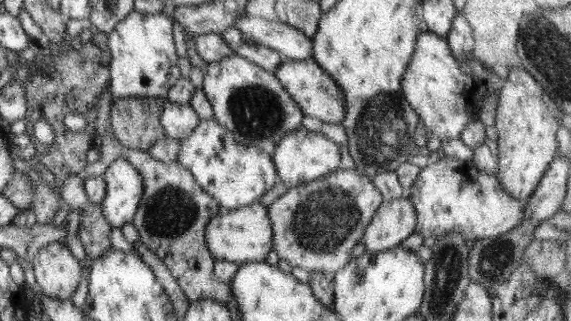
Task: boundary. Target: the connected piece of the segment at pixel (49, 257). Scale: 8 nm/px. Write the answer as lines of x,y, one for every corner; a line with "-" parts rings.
61,241
35,251
33,262
41,294
55,300
71,299
82,278
82,264

